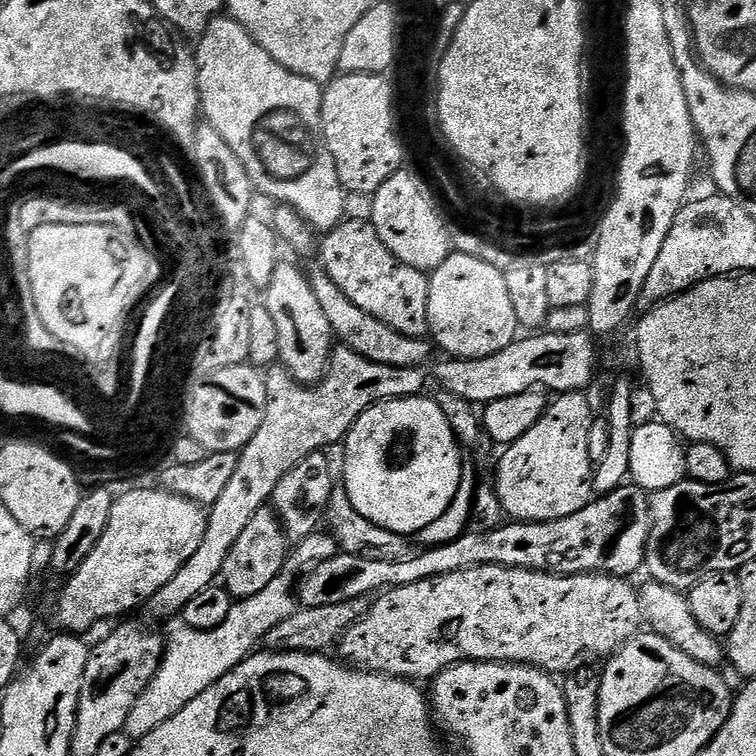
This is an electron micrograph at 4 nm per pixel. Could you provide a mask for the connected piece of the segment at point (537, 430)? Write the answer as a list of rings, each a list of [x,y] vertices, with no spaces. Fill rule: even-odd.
[[[583,391],[557,395],[549,403],[542,418],[522,438],[503,449],[504,457],[496,468],[496,496],[500,504],[516,522],[550,522],[578,514],[594,499],[594,463],[590,456],[590,432],[594,419],[592,404]]]

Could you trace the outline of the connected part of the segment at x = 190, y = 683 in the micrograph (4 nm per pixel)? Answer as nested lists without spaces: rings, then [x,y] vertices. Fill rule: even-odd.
[[[291,570],[282,571],[278,574],[278,578],[274,578],[274,582],[270,582],[270,586],[266,586],[266,590],[262,590],[262,594],[254,594],[254,598],[235,601],[229,617],[218,627],[194,629],[180,626],[172,637],[169,635],[158,674],[154,676],[148,689],[140,695],[138,702],[134,704],[130,718],[126,718],[123,732],[133,742],[140,741],[146,734],[158,730],[158,726],[162,726],[162,722],[170,722],[170,718],[174,718],[174,714],[178,714],[178,710],[182,710],[187,704],[194,702],[194,698],[198,698],[198,694],[210,690],[210,686],[214,686],[214,682],[218,682],[226,674],[230,674],[230,670],[237,668],[247,656],[251,656],[263,645],[266,634],[270,634],[270,630],[274,630],[282,622],[289,620],[298,611],[298,596],[294,591],[297,584],[298,576],[295,576]]]

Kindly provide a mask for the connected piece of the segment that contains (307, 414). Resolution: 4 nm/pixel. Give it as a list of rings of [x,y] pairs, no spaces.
[[[343,346],[333,347],[328,371],[323,380],[315,386],[299,384],[283,366],[269,367],[264,378],[268,391],[266,418],[262,418],[262,426],[258,426],[258,434],[254,434],[254,438],[250,438],[248,445],[240,449],[238,470],[234,470],[226,490],[222,490],[222,498],[218,498],[218,502],[214,502],[207,509],[208,525],[206,534],[202,534],[202,546],[198,546],[198,550],[194,550],[194,558],[190,558],[190,562],[186,562],[182,570],[178,570],[178,574],[174,574],[174,578],[170,578],[170,582],[166,582],[166,586],[162,586],[162,590],[158,590],[158,594],[152,596],[146,605],[146,612],[156,620],[168,620],[171,616],[179,617],[185,606],[196,595],[202,594],[221,579],[226,558],[230,550],[234,550],[234,542],[242,538],[242,530],[250,526],[258,510],[266,507],[272,499],[278,482],[282,482],[282,478],[286,478],[286,474],[290,474],[290,470],[294,470],[294,466],[298,466],[302,458],[315,452],[324,452],[331,444],[339,445],[354,426],[357,418],[371,404],[381,404],[383,400],[400,400],[403,396],[421,395],[428,384],[426,373],[424,368],[382,366],[378,362],[370,362],[362,358],[362,354]]]

